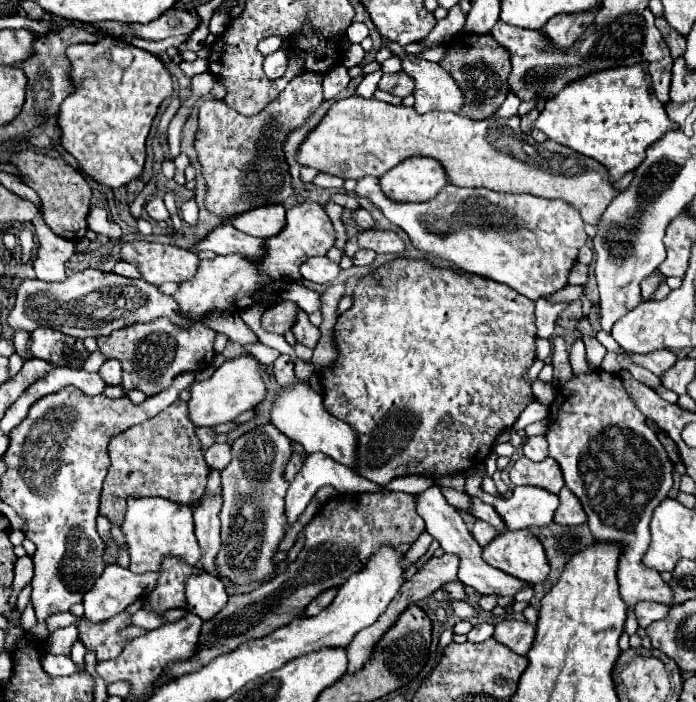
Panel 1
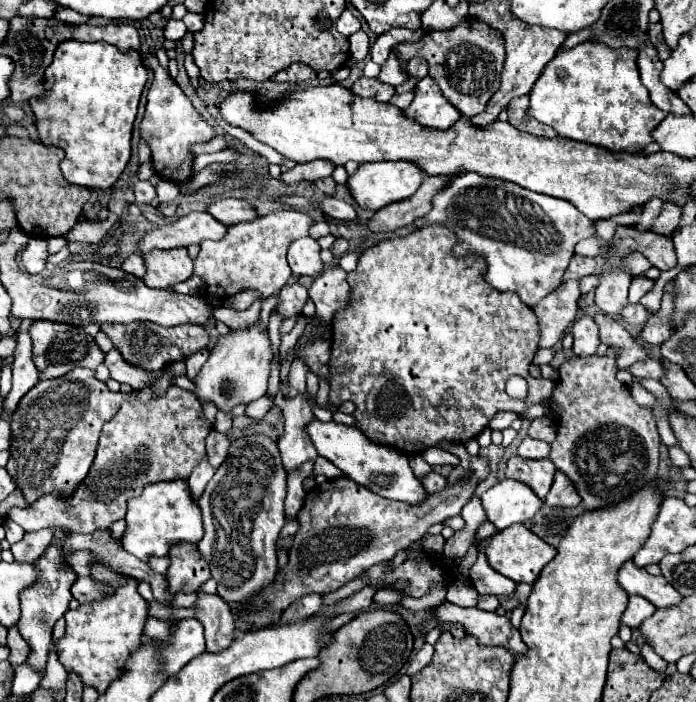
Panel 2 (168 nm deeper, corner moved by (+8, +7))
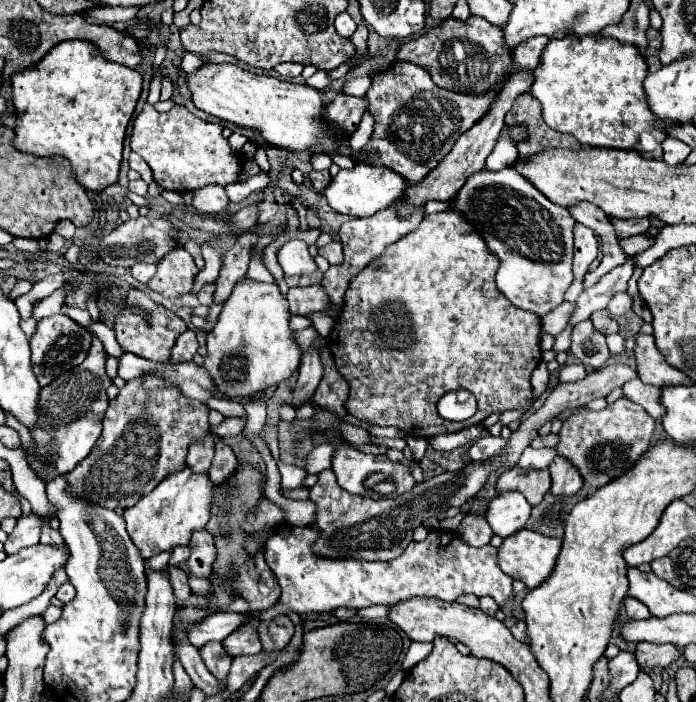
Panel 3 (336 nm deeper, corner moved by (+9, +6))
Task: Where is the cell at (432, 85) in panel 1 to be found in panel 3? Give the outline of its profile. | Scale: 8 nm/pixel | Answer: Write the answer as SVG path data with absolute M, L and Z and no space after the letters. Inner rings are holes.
M365 112L358 129L352 134L350 139L350 146L359 152L369 142L371 134L374 130L374 117L371 113Z

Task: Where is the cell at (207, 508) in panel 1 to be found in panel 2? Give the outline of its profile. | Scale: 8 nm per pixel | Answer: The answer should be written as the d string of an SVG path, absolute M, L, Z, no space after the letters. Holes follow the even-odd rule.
M204 457L194 469L192 469L192 475L188 477L188 485L192 489L192 497L198 499L204 491L204 487L208 485L208 481L212 479L214 475L214 467L208 463L208 457Z

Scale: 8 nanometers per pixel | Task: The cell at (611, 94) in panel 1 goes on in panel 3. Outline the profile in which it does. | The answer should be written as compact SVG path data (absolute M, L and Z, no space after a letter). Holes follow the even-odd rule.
M567 36L563 40L549 40L543 50L541 62L535 68L535 82L531 86L531 96L539 100L543 110L543 120L549 128L575 136L583 146L597 148L617 148L617 150L637 150L648 159L662 155L661 142L667 138L663 130L655 126L655 116L647 104L647 94L643 90L643 80L647 76L647 62L641 52L623 44L615 38L593 36Z

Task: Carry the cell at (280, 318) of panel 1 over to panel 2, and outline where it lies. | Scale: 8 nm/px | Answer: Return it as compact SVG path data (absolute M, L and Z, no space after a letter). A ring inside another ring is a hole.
M300 283L286 285L278 297L278 311L286 319L302 315L302 307L306 301L308 301L308 289L306 287L302 287Z

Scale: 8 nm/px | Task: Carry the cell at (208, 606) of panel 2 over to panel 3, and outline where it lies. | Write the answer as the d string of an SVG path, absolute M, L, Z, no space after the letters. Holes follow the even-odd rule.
M207 642L199 652L201 652L201 658L203 658L207 670L211 674L215 674L219 680L223 680L223 684L225 684L233 658L227 654L223 642Z

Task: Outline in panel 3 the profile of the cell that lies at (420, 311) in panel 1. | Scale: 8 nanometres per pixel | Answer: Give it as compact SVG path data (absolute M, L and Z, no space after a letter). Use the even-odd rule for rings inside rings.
M439 212L439 214L431 214L427 216L417 230L409 232L407 236L399 238L397 242L389 244L385 248L385 252L373 260L371 264L367 264L353 280L351 286L347 290L345 296L345 304L337 316L337 322L329 334L327 346L335 358L337 370L339 374L347 380L349 384L349 396L345 402L345 408L349 414L353 414L359 420L371 422L371 424L379 424L379 426L393 426L403 430L409 436L415 438L431 438L437 434L447 434L447 432L459 432L463 428L481 424L483 420L487 420L491 414L501 414L505 410L515 410L515 408L523 408L529 410L535 402L533 396L533 386L531 386L531 372L533 368L541 362L541 350L539 350L539 332L541 332L541 318L537 314L531 314L527 310L521 310L517 306L513 306L495 286L495 272L497 272L499 262L495 260L495 256L491 256L491 250L487 248L487 244L483 244L483 238L471 230L471 226L467 224L467 220L463 220L463 216L455 216L453 212ZM451 390L469 390L475 398L477 398L477 412L475 416L471 416L469 420L463 422L451 422L445 420L437 414L437 402L443 394L451 392Z

